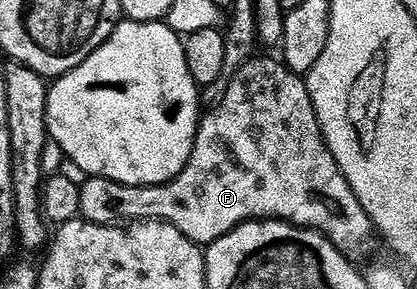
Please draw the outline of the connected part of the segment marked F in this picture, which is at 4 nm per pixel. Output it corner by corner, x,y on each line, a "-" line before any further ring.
251,58
233,72
234,80
222,104
201,116
186,168
171,183
161,183
159,187
129,187
111,179
87,178
78,191
81,218
105,227
115,226
119,221
171,223
184,237
199,245
214,243
244,223
281,221
318,232
351,261
368,258
376,243
375,227
325,143
305,78
287,69
285,62
277,58
258,58

